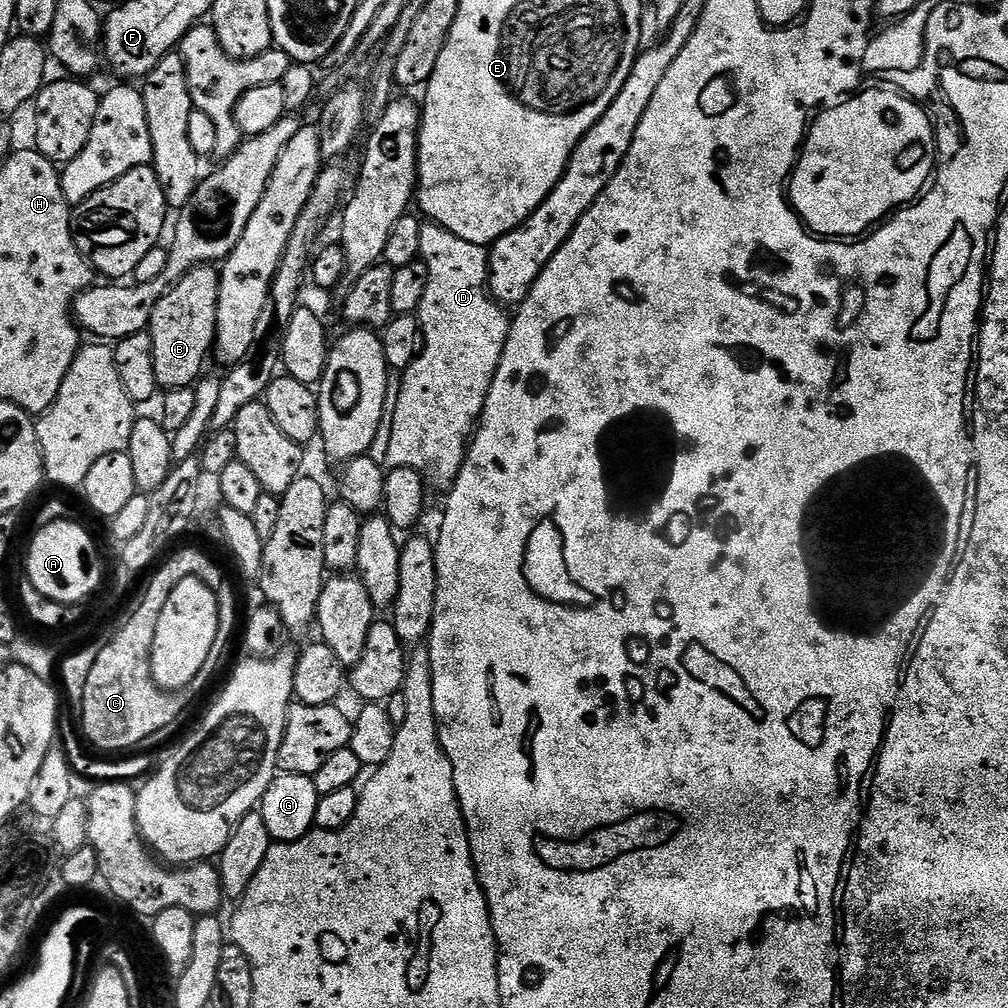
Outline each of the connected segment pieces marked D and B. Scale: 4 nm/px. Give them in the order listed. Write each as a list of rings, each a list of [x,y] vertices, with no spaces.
[[[422,223],[420,255],[428,265],[426,298],[420,303],[420,324],[424,328],[424,349],[420,357],[400,376],[398,407],[394,410],[394,427],[390,430],[390,464],[392,468],[412,468],[429,485],[451,489],[464,465],[470,437],[484,413],[486,398],[494,382],[494,374],[502,362],[510,331],[510,316],[493,300],[488,287],[488,258],[485,245],[466,242],[458,234],[450,234],[441,224]]]
[[[201,266],[190,270],[169,290],[162,302],[154,306],[150,331],[154,342],[154,378],[158,378],[158,389],[191,388],[205,371],[204,363],[213,351],[216,342],[216,323],[218,322],[218,292],[220,273],[215,267]]]

